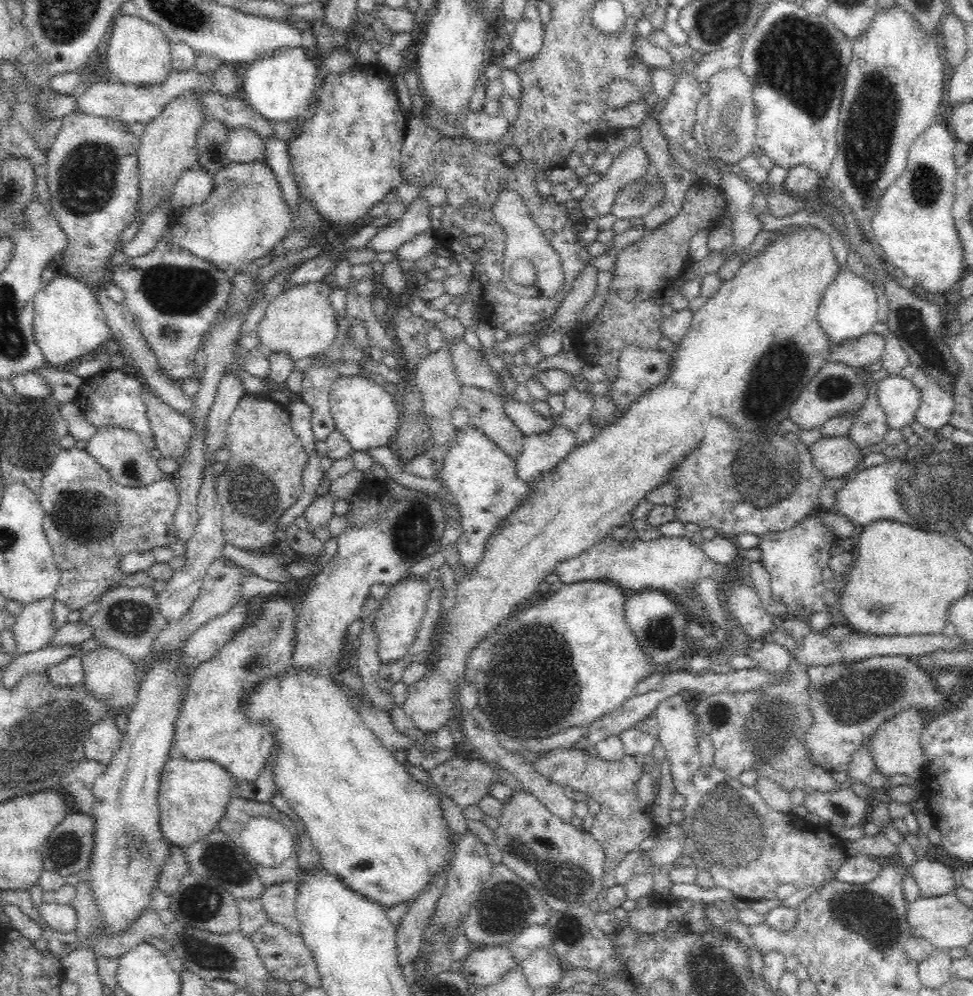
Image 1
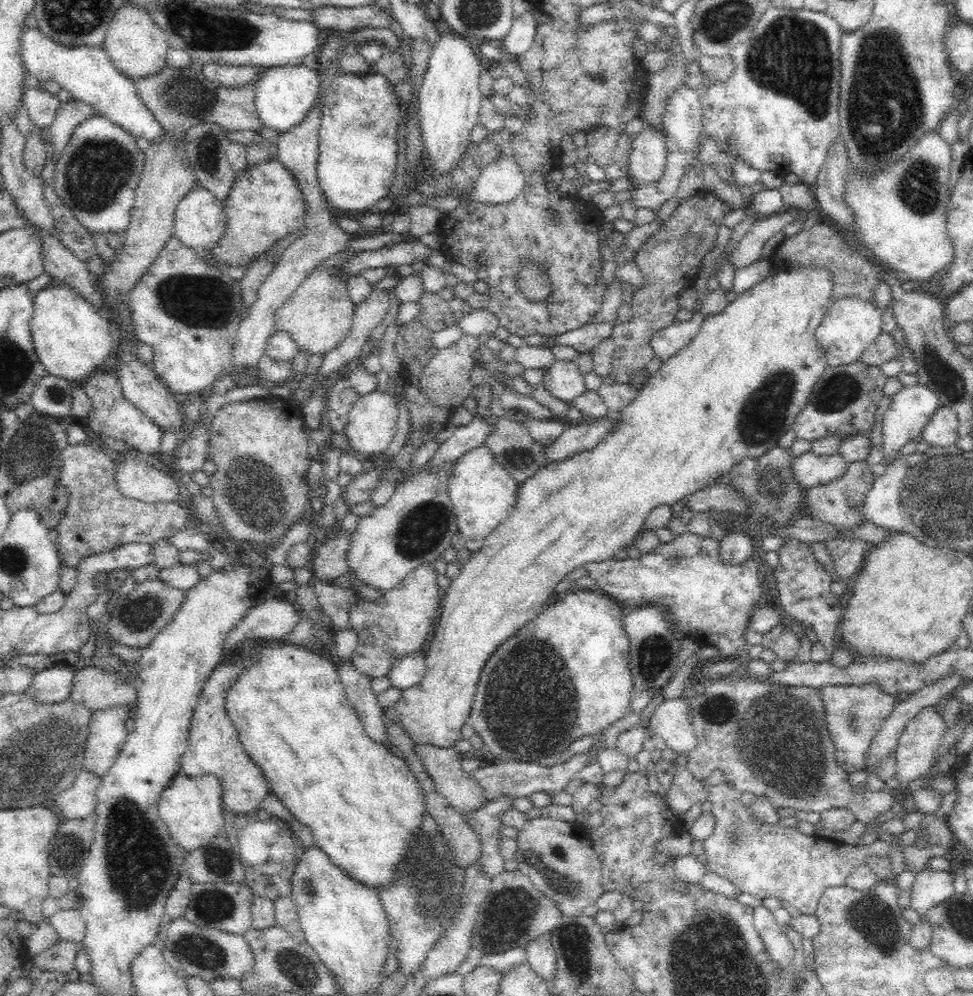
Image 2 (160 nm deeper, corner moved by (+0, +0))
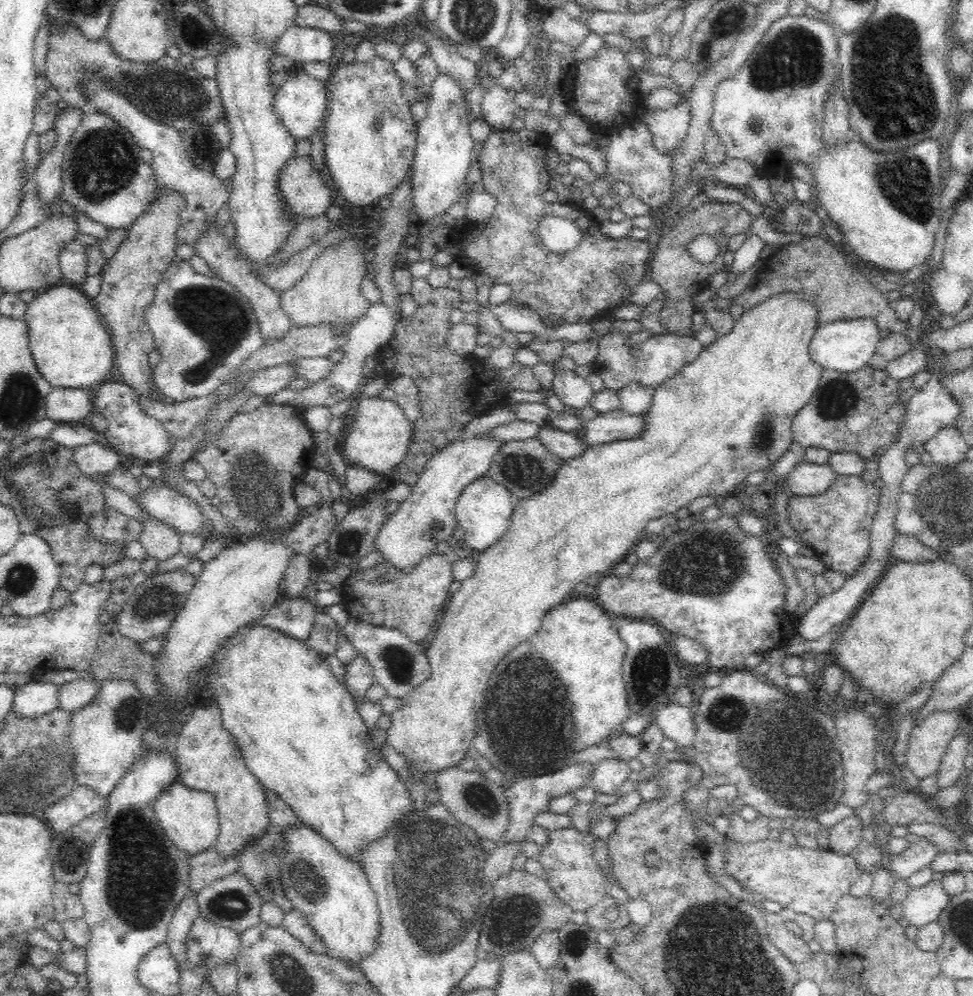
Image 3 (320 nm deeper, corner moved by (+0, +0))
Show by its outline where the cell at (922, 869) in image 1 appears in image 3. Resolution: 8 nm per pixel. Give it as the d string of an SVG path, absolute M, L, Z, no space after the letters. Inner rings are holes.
M930 881L923 887L908 891L902 904L903 916L910 926L920 930L927 924L938 922L949 900L942 883Z

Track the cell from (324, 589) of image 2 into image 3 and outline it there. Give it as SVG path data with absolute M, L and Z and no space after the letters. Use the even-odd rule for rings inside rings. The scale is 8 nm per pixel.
M350 617L350 621L342 629L342 635L348 637L357 654L363 656L372 665L375 682L382 685L386 690L386 696L390 698L402 700L431 677L432 667L427 648L422 642L414 642L402 630L377 627Z

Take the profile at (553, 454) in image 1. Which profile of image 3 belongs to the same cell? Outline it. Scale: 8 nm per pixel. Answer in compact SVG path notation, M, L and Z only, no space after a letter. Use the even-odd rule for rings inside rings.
M617 410L591 418L577 436L590 446L613 443L638 438L645 426L644 414Z

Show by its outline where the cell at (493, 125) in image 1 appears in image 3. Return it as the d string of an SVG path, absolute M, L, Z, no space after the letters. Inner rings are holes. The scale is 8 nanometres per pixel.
M498 78L490 79L482 95L482 119L493 130L508 130L510 124L519 116L514 95L517 92L502 87Z

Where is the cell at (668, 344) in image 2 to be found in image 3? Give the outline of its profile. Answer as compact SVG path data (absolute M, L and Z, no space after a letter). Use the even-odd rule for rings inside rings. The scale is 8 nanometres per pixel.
M611 331L602 336L596 344L598 352L591 365L591 371L602 378L606 389L619 391L629 384L638 383L653 392L665 380L677 377L687 364L698 358L703 349L697 338L688 335L679 337L673 333L653 334L636 346L629 344L629 337L628 332Z

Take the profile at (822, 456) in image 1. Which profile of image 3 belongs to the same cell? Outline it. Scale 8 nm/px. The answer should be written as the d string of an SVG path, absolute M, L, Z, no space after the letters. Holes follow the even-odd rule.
M800 462L784 479L793 496L815 496L826 492L837 480L830 466Z

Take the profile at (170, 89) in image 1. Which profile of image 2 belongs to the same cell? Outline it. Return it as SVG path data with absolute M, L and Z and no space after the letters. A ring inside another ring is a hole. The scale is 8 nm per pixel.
M68 101L61 103L53 124L46 131L50 136L50 144L53 146L51 159L54 165L60 160L63 150L69 143L72 134L82 122L88 121L95 115L92 106L82 101Z

